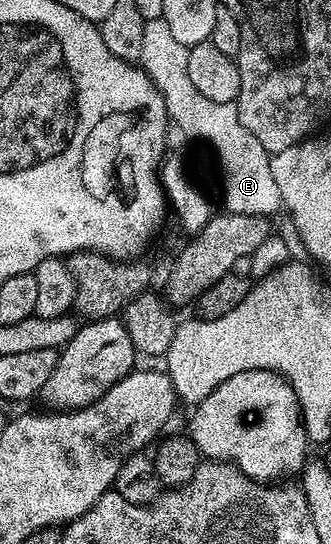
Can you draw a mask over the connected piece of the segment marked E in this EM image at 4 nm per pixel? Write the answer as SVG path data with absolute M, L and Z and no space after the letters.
M165 17L146 21L143 37L143 49L139 65L149 75L151 81L160 90L165 98L167 117L188 136L200 138L208 142L218 160L220 172L222 174L222 194L224 196L225 209L236 214L248 214L249 216L273 217L273 213L281 211L281 200L277 189L276 180L272 177L271 155L264 150L264 146L247 129L240 120L237 103L214 102L197 90L192 83L192 78L188 73L188 54L190 53L189 45L177 41L169 29Z

